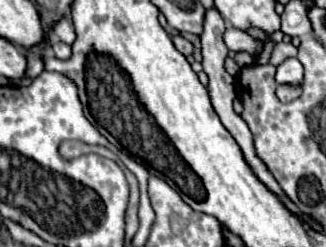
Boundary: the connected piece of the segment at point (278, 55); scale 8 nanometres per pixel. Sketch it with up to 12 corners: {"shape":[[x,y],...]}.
{"shape":[[274,44],[268,62],[278,66],[296,56],[294,44]]}

